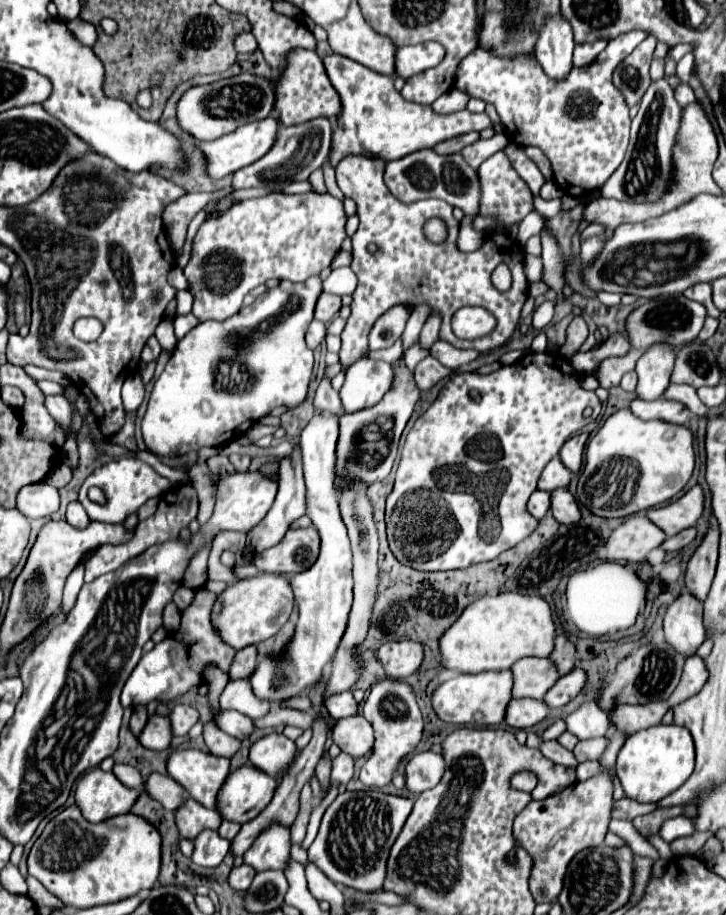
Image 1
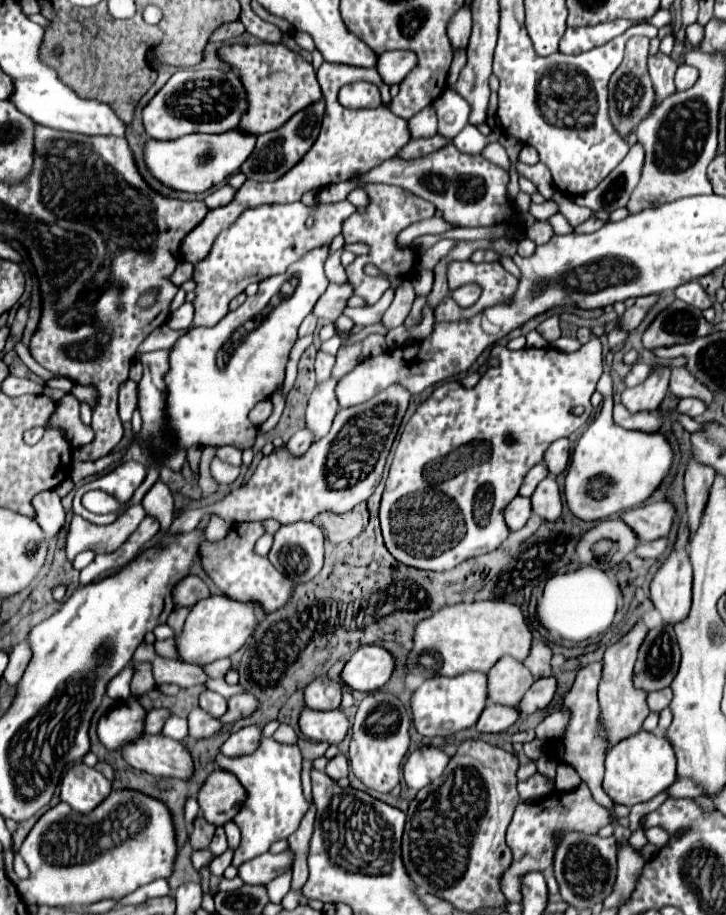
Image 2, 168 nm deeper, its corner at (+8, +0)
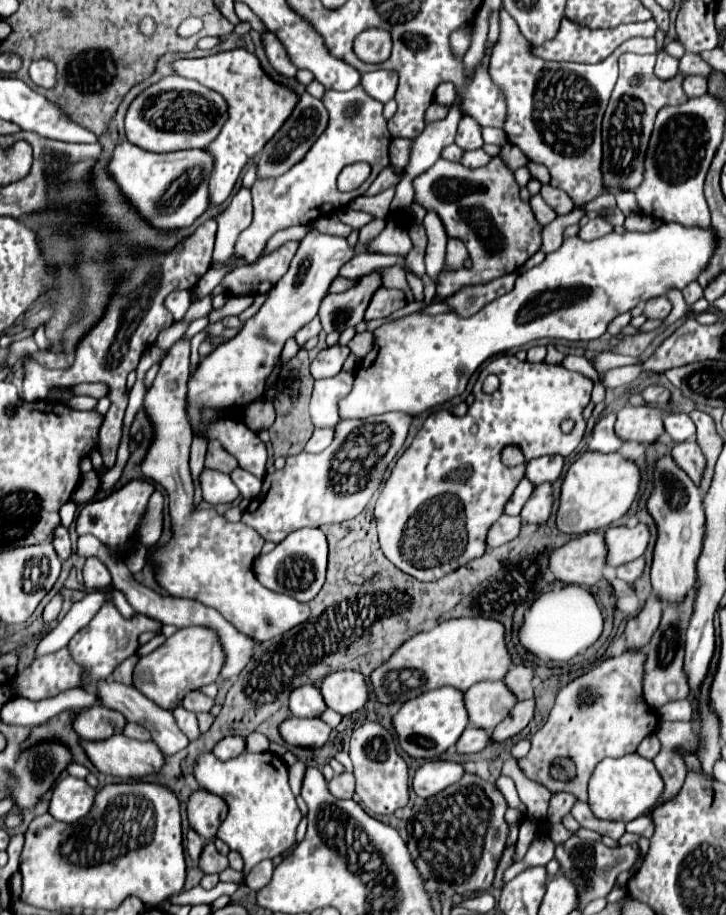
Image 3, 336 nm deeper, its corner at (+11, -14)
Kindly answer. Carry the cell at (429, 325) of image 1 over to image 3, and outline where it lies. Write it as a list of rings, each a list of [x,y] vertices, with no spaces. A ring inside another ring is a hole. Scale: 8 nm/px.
[[[451,237],[449,243],[447,243],[447,259],[445,259],[445,267],[459,269],[459,267],[463,267],[463,261],[465,261],[465,259],[467,259],[467,249],[465,249],[465,245],[461,243],[461,239]]]

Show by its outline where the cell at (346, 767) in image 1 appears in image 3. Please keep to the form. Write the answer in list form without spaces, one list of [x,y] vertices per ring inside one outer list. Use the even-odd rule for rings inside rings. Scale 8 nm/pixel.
[[[345,771],[341,775],[335,775],[329,781],[329,791],[339,799],[351,799],[353,793],[355,793],[355,777],[353,777],[353,773]]]

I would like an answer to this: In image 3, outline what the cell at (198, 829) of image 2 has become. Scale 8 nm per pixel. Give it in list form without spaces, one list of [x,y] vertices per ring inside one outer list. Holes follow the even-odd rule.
[[[207,845],[201,853],[201,859],[199,859],[199,869],[203,873],[221,873],[225,867],[229,867],[227,863],[227,857],[219,855],[215,845]]]

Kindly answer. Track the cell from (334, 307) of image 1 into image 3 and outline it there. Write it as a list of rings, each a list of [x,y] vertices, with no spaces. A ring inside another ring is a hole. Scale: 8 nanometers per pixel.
[[[373,271],[357,279],[357,283],[351,289],[337,293],[337,295],[327,295],[319,307],[323,331],[331,333],[337,327],[339,319],[343,327],[353,327],[361,323],[365,309],[369,305],[369,299],[373,297],[373,291],[381,287],[381,283],[383,283],[381,273]]]

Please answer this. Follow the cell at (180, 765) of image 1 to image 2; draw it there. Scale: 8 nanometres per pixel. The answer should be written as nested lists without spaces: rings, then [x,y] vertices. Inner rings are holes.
[[[144,733],[144,737],[140,737],[136,743],[126,745],[122,755],[134,769],[158,777],[174,777],[184,781],[192,779],[192,753],[188,753],[180,741],[172,741],[162,733]]]

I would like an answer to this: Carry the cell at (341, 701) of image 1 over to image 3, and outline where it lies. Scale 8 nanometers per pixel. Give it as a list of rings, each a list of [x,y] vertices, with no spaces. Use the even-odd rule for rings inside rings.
[[[313,685],[293,689],[289,695],[289,711],[295,717],[319,717],[327,709],[321,693]]]

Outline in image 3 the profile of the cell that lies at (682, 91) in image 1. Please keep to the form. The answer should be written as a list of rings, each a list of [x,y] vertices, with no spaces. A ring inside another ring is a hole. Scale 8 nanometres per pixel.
[[[689,75],[683,81],[683,89],[689,97],[701,97],[707,93],[707,79],[703,75]]]

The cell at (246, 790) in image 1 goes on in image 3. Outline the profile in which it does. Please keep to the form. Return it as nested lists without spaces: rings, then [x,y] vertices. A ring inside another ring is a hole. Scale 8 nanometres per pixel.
[[[197,789],[187,801],[187,819],[193,831],[197,831],[203,839],[213,839],[217,835],[219,825],[227,817],[227,805],[221,797]]]

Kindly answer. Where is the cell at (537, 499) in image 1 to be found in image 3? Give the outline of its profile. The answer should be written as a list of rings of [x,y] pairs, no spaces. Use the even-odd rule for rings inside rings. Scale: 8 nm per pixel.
[[[501,515],[497,519],[497,523],[493,523],[493,527],[489,527],[487,531],[487,547],[501,547],[509,541],[513,541],[519,535],[521,529],[521,519],[519,517],[509,517],[509,515]]]

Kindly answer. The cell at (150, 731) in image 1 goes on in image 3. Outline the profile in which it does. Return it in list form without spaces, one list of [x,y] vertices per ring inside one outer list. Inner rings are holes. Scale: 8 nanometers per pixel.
[[[105,705],[79,709],[73,717],[73,729],[81,739],[103,741],[115,733],[121,733],[125,727],[125,717]]]

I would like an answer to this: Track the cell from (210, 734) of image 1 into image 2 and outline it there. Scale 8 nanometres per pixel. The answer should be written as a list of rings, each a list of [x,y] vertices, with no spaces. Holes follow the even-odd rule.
[[[196,707],[188,715],[188,727],[190,727],[190,737],[208,739],[208,737],[214,737],[214,733],[220,733],[222,723],[218,719],[210,717],[208,713],[204,713],[200,707]]]

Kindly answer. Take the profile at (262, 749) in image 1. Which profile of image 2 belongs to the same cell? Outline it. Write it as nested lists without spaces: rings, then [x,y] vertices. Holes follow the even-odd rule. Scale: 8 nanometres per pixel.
[[[256,725],[250,727],[242,727],[240,731],[232,733],[230,739],[222,745],[222,755],[226,757],[242,757],[248,753],[256,751],[256,745],[260,745],[262,739],[262,729]]]

